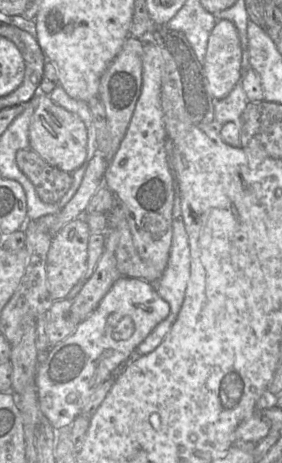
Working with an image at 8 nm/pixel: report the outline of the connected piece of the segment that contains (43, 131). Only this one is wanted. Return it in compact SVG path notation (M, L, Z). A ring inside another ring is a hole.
M38 91L36 99L38 106L29 126L30 148L52 166L73 173L82 166L87 156L88 134L86 126L77 114L56 104L48 94Z

